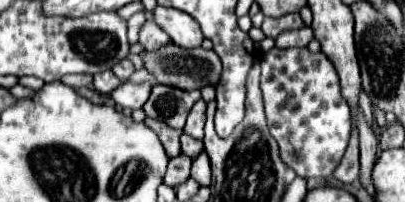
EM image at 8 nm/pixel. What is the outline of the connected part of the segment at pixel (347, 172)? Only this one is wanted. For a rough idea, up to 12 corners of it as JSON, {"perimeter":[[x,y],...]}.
{"perimeter":[[351,134],[333,176],[351,184],[359,178],[359,140]]}

